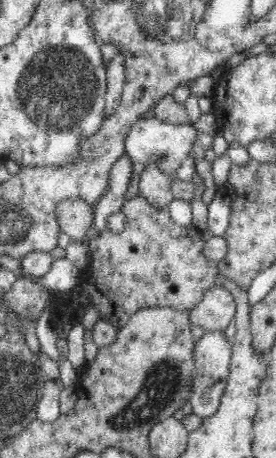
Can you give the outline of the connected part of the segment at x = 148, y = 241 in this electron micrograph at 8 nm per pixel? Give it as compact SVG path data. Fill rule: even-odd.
M145 197L125 201L122 212L127 217L122 233L113 234L105 228L88 240L93 269L80 275L85 286L97 287L97 291L91 291L91 301L111 307L101 309L103 320L120 328L139 307L159 305L189 311L207 290L217 285L218 264L203 255L206 241L196 225L173 224L168 210L153 207Z

